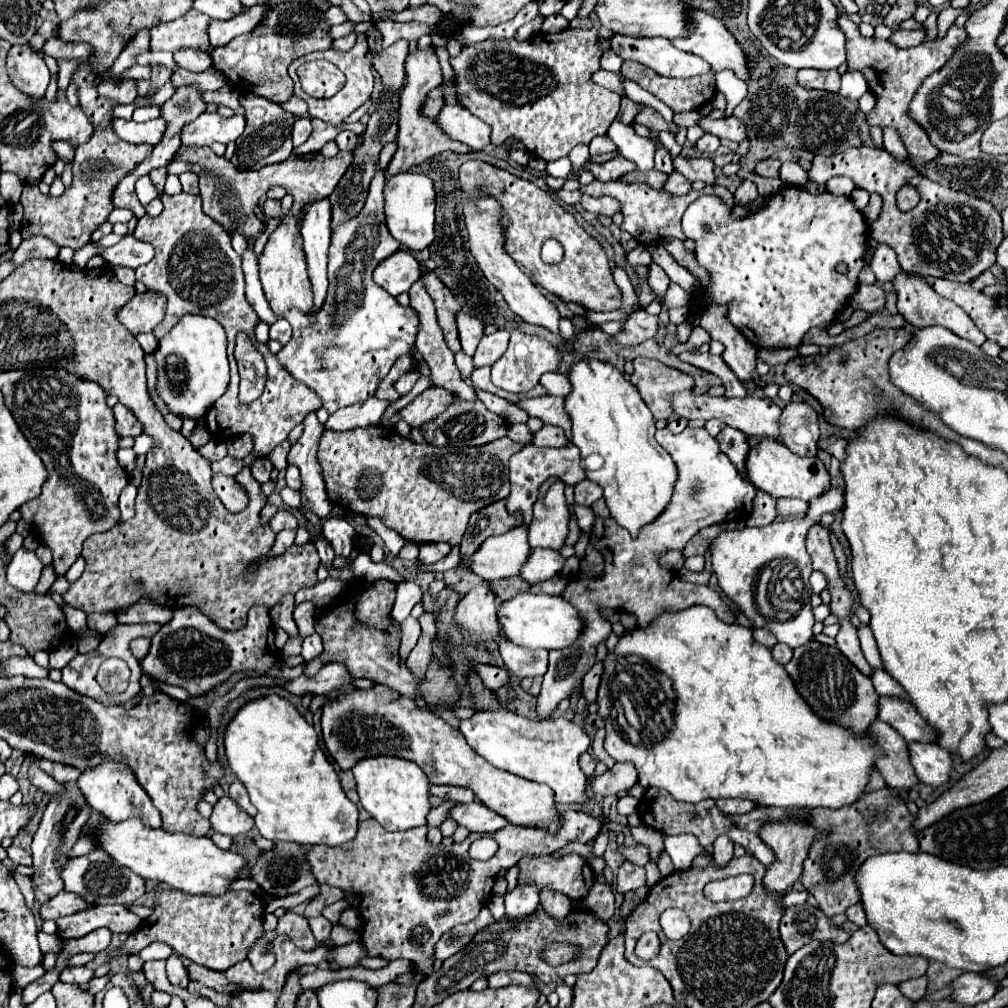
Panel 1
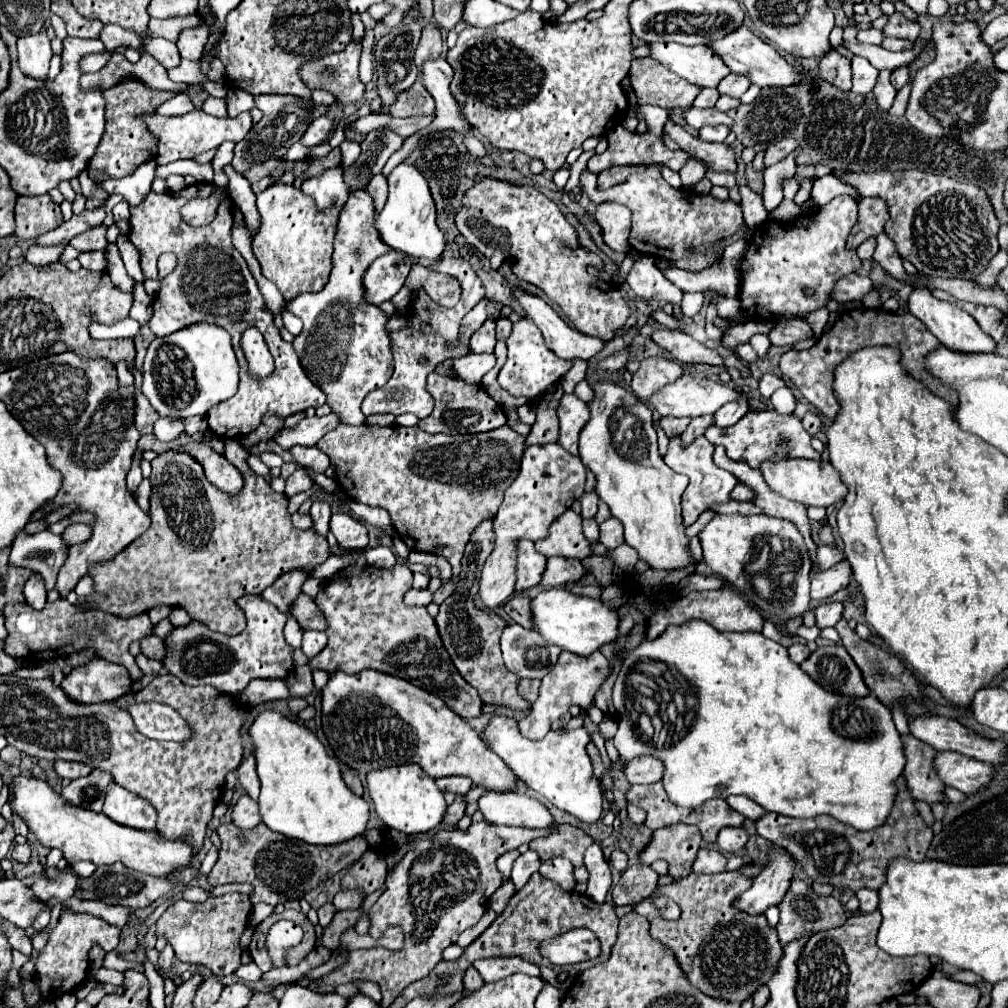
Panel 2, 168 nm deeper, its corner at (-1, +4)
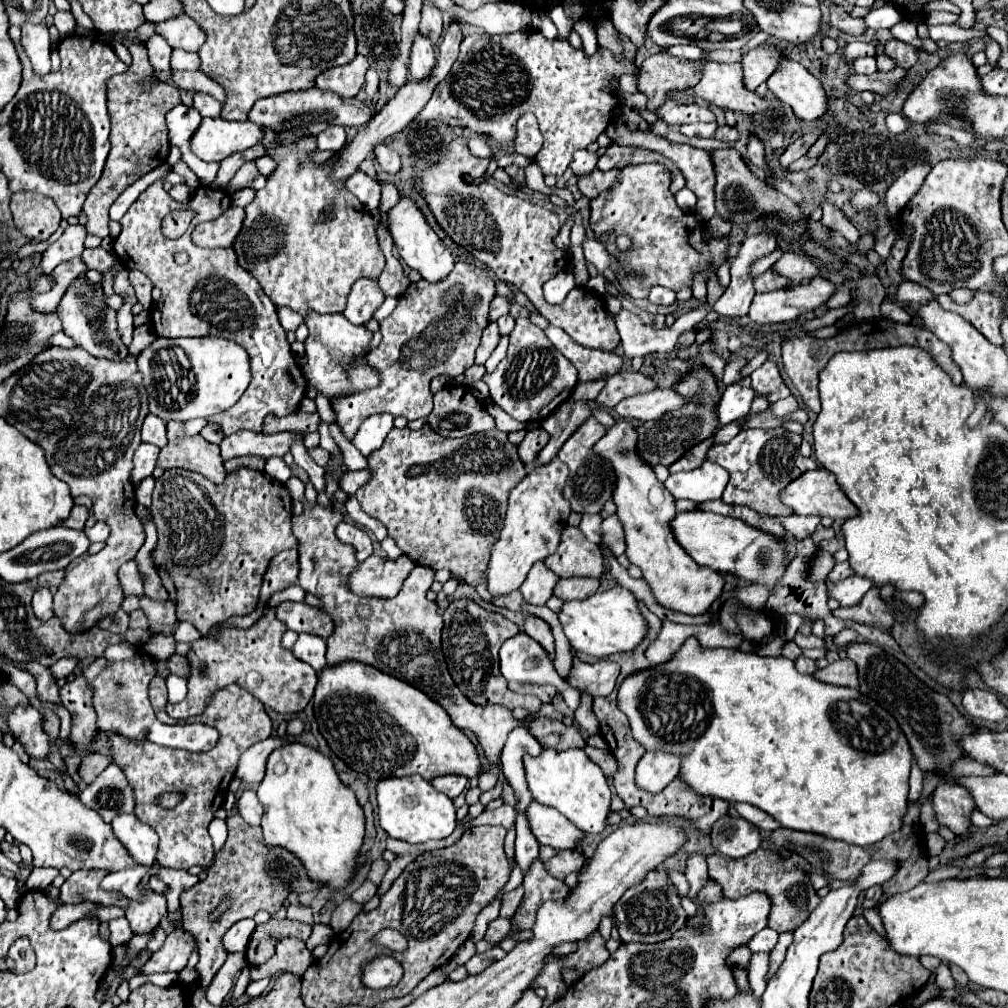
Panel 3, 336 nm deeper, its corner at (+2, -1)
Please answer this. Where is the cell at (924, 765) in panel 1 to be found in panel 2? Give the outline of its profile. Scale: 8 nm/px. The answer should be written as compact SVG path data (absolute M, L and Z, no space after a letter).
M936 752L934 756L934 770L938 778L952 788L958 788L964 794L978 792L984 788L992 776L990 764L984 764L980 760L966 758L958 752Z

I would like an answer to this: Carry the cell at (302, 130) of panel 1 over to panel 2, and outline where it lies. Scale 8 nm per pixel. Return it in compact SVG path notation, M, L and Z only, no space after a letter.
M320 116L320 118L312 120L312 124L308 126L308 130L306 130L306 134L302 136L300 142L304 146L316 146L316 144L320 144L326 138L330 128L332 128L332 120L326 118L326 116Z

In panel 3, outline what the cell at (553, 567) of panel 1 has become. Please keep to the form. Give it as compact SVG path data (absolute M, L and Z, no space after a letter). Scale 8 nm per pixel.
M571 577L571 579L559 579L559 585L555 587L555 597L561 601L581 601L591 595L595 595L599 589L599 581L595 579L583 579L583 577Z

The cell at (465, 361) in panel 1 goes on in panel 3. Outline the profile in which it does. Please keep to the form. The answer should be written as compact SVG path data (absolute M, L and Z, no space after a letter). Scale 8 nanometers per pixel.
M497 295L497 297L495 297L495 301L491 303L491 311L489 311L491 321L497 321L501 315L507 315L507 313L509 313L509 307L511 307L509 299L507 299L507 297Z

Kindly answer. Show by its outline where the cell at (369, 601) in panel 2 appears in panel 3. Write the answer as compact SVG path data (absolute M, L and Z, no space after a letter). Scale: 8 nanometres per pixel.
M291 476L285 486L288 487L292 499L302 500L303 503L303 513L293 517L293 535L299 545L299 585L307 593L317 595L321 599L321 607L335 621L335 631L327 639L327 665L351 659L361 661L381 669L387 675L407 681L409 685L417 687L433 701L437 701L457 727L469 727L477 735L483 753L491 763L491 767L483 769L483 773L479 775L479 787L483 791L495 787L499 777L501 749L507 741L507 735L517 727L529 729L529 733L537 737L543 749L565 751L571 747L579 749L585 747L585 739L579 735L577 725L567 727L563 725L563 721L553 721L547 717L537 717L525 723L515 719L513 713L501 705L487 705L487 707L471 705L471 701L467 701L467 697L463 697L461 691L455 687L447 671L445 657L441 651L441 631L435 629L435 625L437 627L443 625L443 619L437 613L437 603L425 597L433 583L435 571L417 565L413 573L407 577L407 583L403 583L401 593L391 601L375 601L347 593L343 577L351 573L351 565L357 565L357 561L351 545L343 545L335 537L335 527L343 521L343 513L333 505L327 509L317 502L308 503L304 498L305 485L295 476Z

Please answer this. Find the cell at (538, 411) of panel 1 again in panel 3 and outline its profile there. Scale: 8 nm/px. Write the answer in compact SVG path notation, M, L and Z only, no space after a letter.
M589 417L587 423L581 425L579 431L575 431L567 439L567 443L563 445L563 449L557 455L569 467L569 481L563 487L563 497L569 501L571 511L575 511L579 515L585 515L585 513L601 513L603 505L607 501L611 501L613 491L615 491L617 475L613 471L613 465L607 459L603 459L601 455L597 455L593 451L595 443L605 435L605 431L607 429L595 417Z

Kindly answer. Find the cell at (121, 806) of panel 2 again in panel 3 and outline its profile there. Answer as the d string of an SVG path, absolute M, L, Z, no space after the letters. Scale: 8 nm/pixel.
M119 815L113 819L111 825L117 839L125 845L125 849L129 851L137 865L151 867L155 863L159 837L149 825L141 823L133 815Z

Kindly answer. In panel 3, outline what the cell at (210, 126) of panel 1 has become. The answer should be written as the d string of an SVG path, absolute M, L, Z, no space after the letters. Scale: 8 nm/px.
M203 119L199 133L191 139L191 151L203 161L223 161L233 153L255 147L263 139L263 127L251 121Z

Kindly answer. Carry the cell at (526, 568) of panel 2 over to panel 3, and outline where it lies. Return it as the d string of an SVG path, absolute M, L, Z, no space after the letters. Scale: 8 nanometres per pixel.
M539 561L537 565L531 567L525 583L521 585L521 593L529 603L545 605L551 599L557 581L559 581L559 577L555 573L551 573L551 569L547 569L545 563Z

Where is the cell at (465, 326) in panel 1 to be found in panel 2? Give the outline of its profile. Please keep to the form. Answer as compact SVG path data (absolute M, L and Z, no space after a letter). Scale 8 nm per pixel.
M486 320L470 338L470 350L474 354L484 354L484 352L494 352L496 346L496 336L494 336L494 320Z

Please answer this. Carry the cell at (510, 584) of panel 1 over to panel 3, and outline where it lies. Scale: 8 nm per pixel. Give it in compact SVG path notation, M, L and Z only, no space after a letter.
M527 617L525 621L525 633L529 637L533 637L549 655L549 659L555 657L555 641L553 641L553 633L549 629L549 625L537 617Z

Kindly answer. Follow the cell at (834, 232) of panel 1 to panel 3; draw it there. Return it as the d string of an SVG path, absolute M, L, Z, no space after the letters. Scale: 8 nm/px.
M785 253L775 265L773 271L789 277L793 283L791 285L799 285L805 279L817 277L817 267L813 265L811 259L807 259L803 253Z

